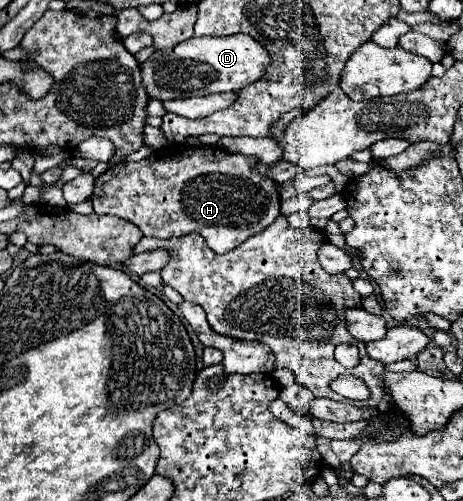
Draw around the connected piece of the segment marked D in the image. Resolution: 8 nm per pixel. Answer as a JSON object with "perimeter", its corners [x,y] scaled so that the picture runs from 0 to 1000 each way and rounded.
{"perimeter":[[[508,68],[490,76],[408,76],[382,88],[374,100],[339,100],[305,132],[309,172],[322,196],[374,200],[374,196],[413,196],[447,192],[464,184],[512,184],[551,160],[564,160],[568,144],[585,128],[581,104],[542,72]]]}

